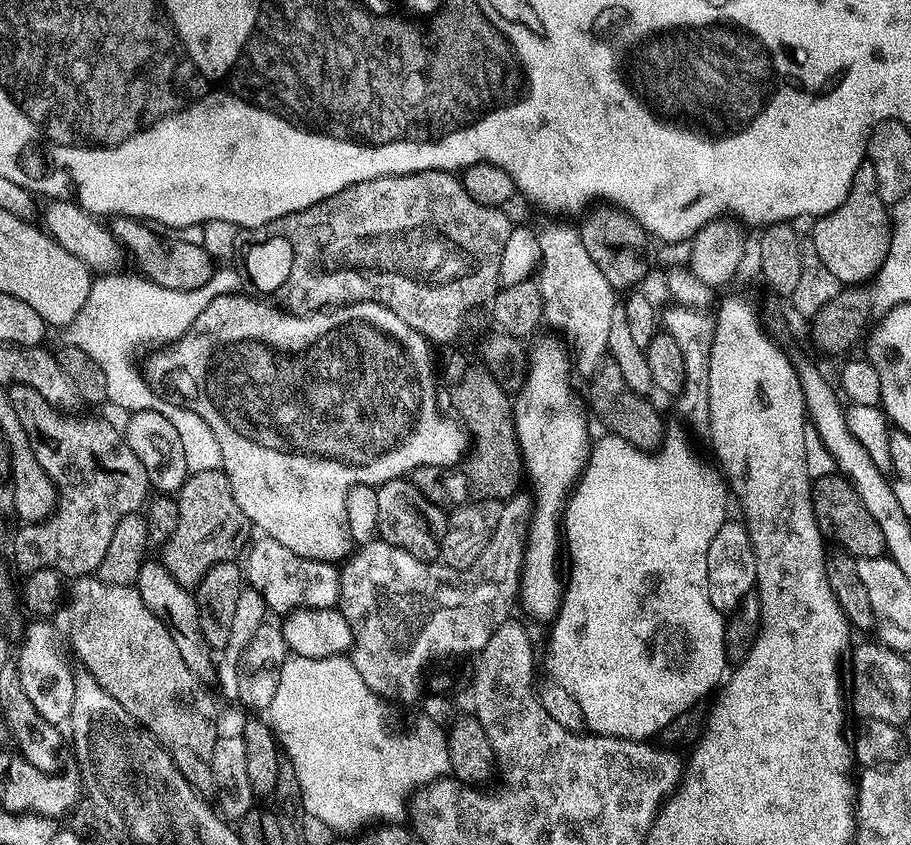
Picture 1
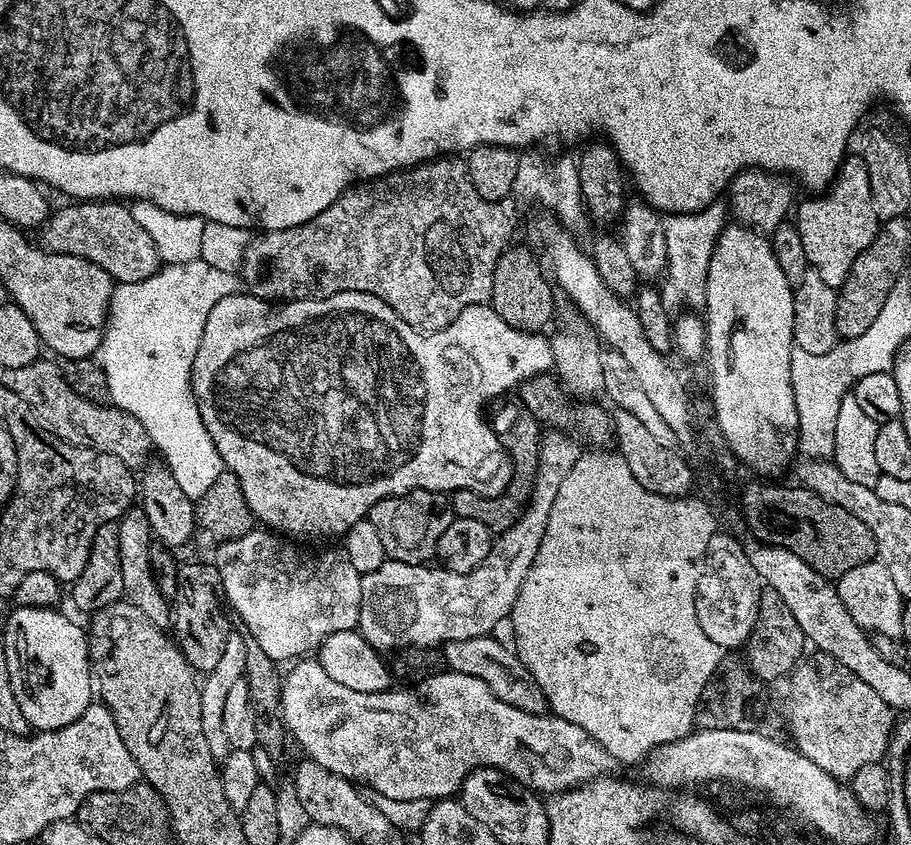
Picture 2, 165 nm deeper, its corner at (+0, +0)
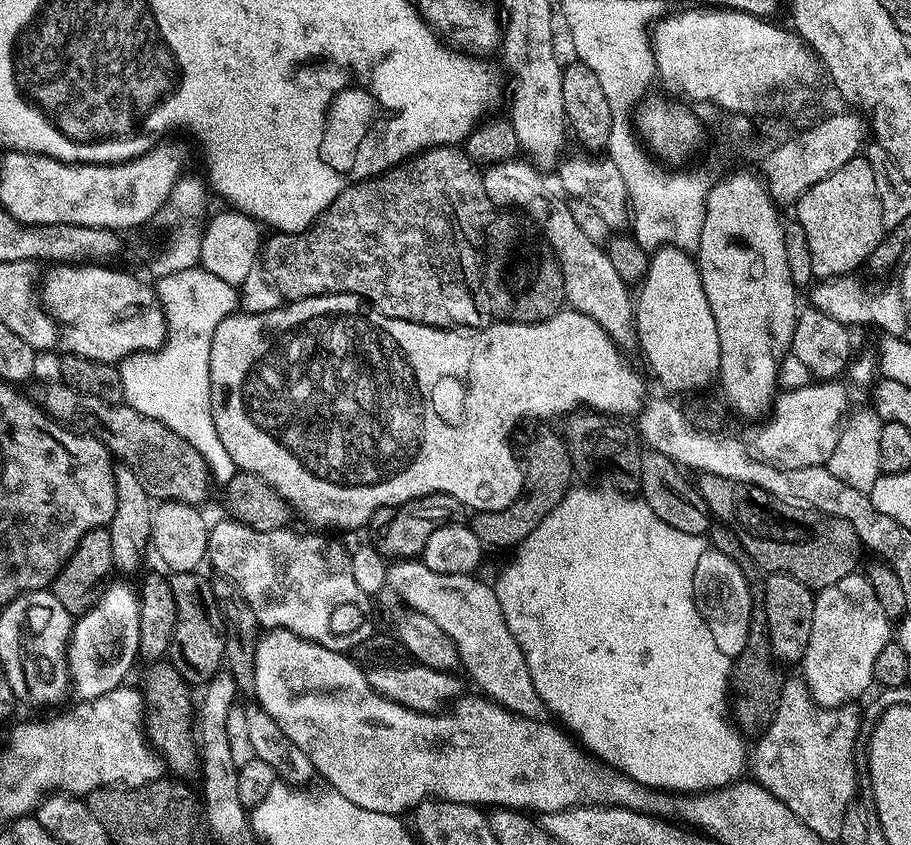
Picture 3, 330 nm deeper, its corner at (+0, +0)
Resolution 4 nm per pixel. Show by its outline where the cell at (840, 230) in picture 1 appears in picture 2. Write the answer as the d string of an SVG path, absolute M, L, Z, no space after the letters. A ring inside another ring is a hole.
M858 154L845 155L836 172L836 179L828 185L826 191L808 199L812 200L804 200L801 204L799 201L794 208L794 223L798 230L798 238L802 238L806 258L811 268L818 274L818 278L822 278L826 286L838 290L850 275L850 266L854 266L854 258L858 258L858 254L862 254L862 250L866 250L866 246L874 242L882 223L874 210L874 198L870 194L870 173L866 170L866 162L862 162Z

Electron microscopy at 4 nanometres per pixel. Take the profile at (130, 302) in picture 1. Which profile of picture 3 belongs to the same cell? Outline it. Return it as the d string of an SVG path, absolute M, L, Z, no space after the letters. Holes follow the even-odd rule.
M218 278L208 280L206 288L162 290L159 298L168 328L164 345L153 352L136 352L119 363L124 401L139 413L162 422L190 444L196 440L196 436L192 436L192 432L196 432L192 424L214 424L210 402L210 347L213 346L214 331L239 309L239 293L233 285Z

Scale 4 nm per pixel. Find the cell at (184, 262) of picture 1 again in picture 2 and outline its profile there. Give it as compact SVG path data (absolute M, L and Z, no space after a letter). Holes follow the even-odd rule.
M89 200L87 202L68 202L65 208L60 208L49 215L44 227L39 229L38 243L40 247L48 249L50 252L58 254L70 254L82 258L86 262L94 262L94 266L102 266L106 274L110 274L116 284L141 282L159 271L162 261L158 250L154 246L154 241L150 239L150 234L134 222L134 214L131 207L124 208L120 202L112 200Z

